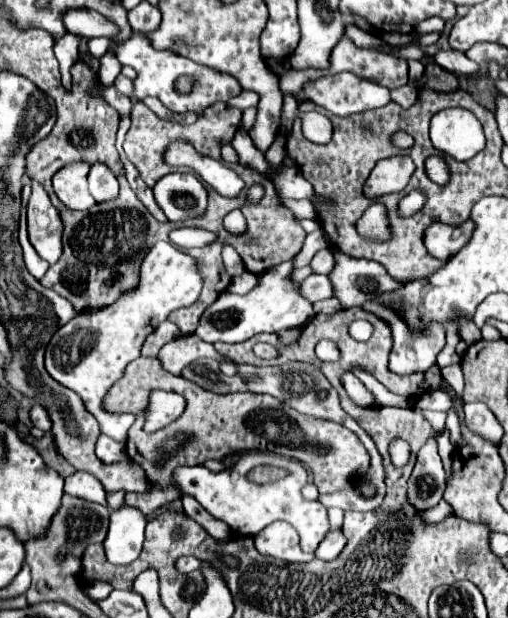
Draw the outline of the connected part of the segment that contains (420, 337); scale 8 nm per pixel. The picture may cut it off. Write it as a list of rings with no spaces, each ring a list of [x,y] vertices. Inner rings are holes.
[[[369,301],[369,311],[379,315],[381,319],[385,319],[391,325],[393,351],[391,351],[391,357],[389,357],[389,369],[393,373],[409,375],[409,373],[415,373],[415,371],[427,371],[431,365],[435,365],[435,359],[437,359],[439,351],[445,347],[446,342],[446,330],[442,324],[433,321],[427,329],[413,333],[413,331],[409,331],[403,315],[399,315],[399,311],[395,311],[395,307],[383,307],[381,303]]]

